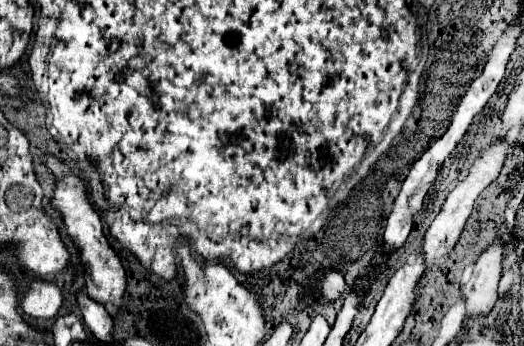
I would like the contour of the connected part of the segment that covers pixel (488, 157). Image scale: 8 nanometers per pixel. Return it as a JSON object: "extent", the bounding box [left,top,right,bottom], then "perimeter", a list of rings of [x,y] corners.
{"extent":[422,137,508,273],"perimeter":[[[502,137],[498,141],[492,141],[490,145],[486,145],[480,155],[476,157],[476,161],[472,163],[470,167],[470,173],[464,181],[460,181],[446,197],[440,213],[436,215],[436,219],[432,221],[432,225],[428,227],[426,231],[426,237],[424,237],[424,245],[422,245],[422,251],[424,251],[424,257],[426,257],[426,273],[438,263],[438,259],[446,253],[448,245],[454,245],[472,213],[472,207],[474,207],[474,201],[478,199],[478,195],[500,175],[500,169],[504,167],[504,161],[506,161],[506,155],[508,155],[508,139]]]}

